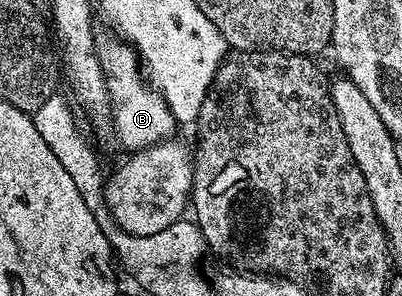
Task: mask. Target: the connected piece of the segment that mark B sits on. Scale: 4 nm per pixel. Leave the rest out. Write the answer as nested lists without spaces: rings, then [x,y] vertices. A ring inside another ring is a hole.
[[[106,41],[98,45],[98,58],[106,76],[112,118],[114,117],[115,139],[126,151],[147,149],[150,145],[171,140],[175,136],[176,122],[168,103],[144,76],[137,52],[129,44],[118,41]]]

